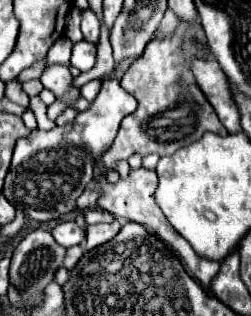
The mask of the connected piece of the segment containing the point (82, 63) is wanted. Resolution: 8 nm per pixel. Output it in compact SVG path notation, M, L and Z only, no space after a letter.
M81 41L75 44L70 59L71 65L80 71L88 71L94 67L94 61L96 61L96 47L92 43Z

